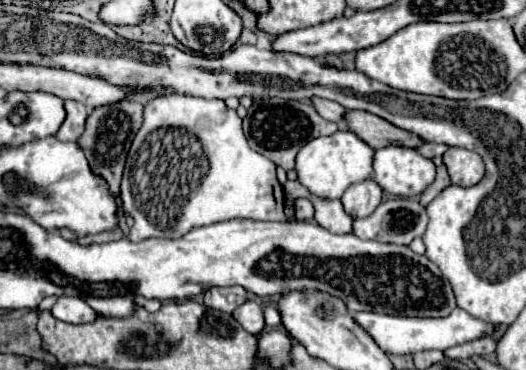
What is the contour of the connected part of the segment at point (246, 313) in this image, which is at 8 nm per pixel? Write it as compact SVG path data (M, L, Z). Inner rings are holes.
M246 301L244 305L234 309L234 319L250 333L260 335L264 331L264 317L262 317L262 305L256 301Z

